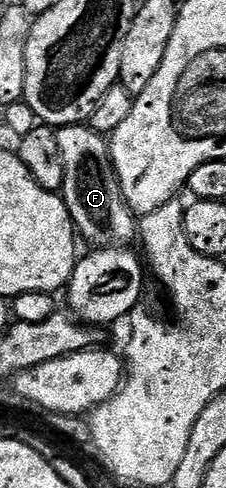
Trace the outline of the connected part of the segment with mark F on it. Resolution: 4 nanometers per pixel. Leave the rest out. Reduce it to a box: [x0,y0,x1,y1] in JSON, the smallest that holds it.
[57,124,139,248]

